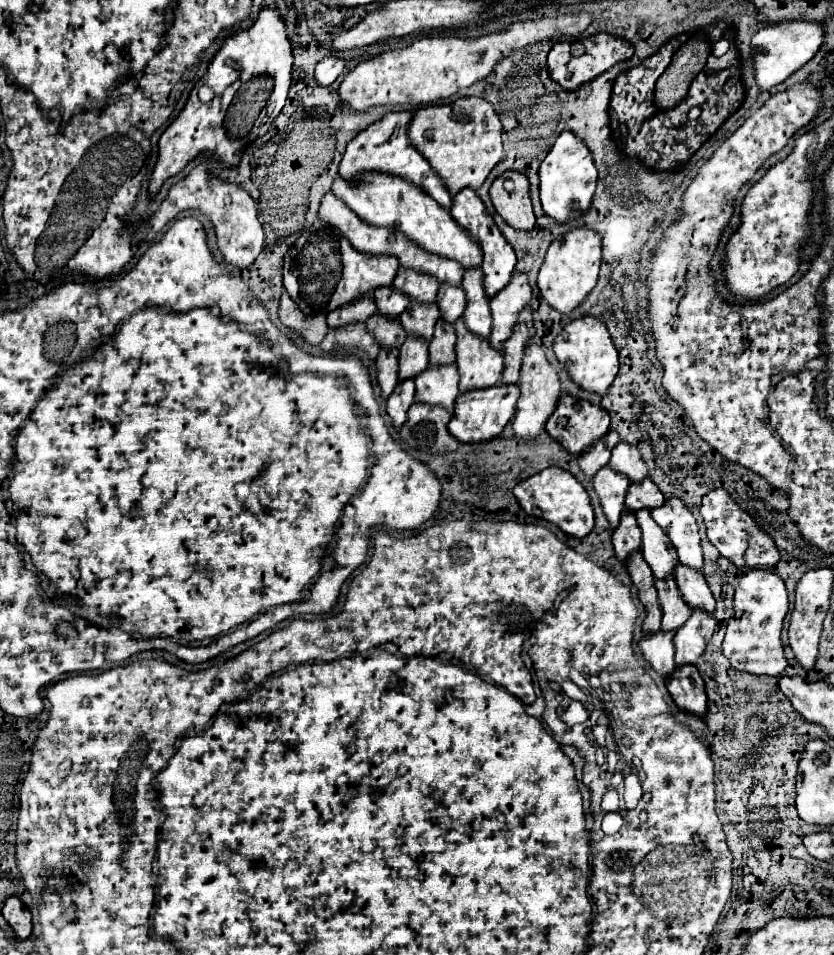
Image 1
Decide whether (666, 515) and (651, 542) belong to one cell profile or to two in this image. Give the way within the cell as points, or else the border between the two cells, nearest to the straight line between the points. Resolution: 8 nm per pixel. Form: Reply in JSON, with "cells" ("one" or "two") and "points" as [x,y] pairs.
{"cells":"two","points":[[651,512],[654,521],[664,530],[674,549],[676,549],[680,564]]}

